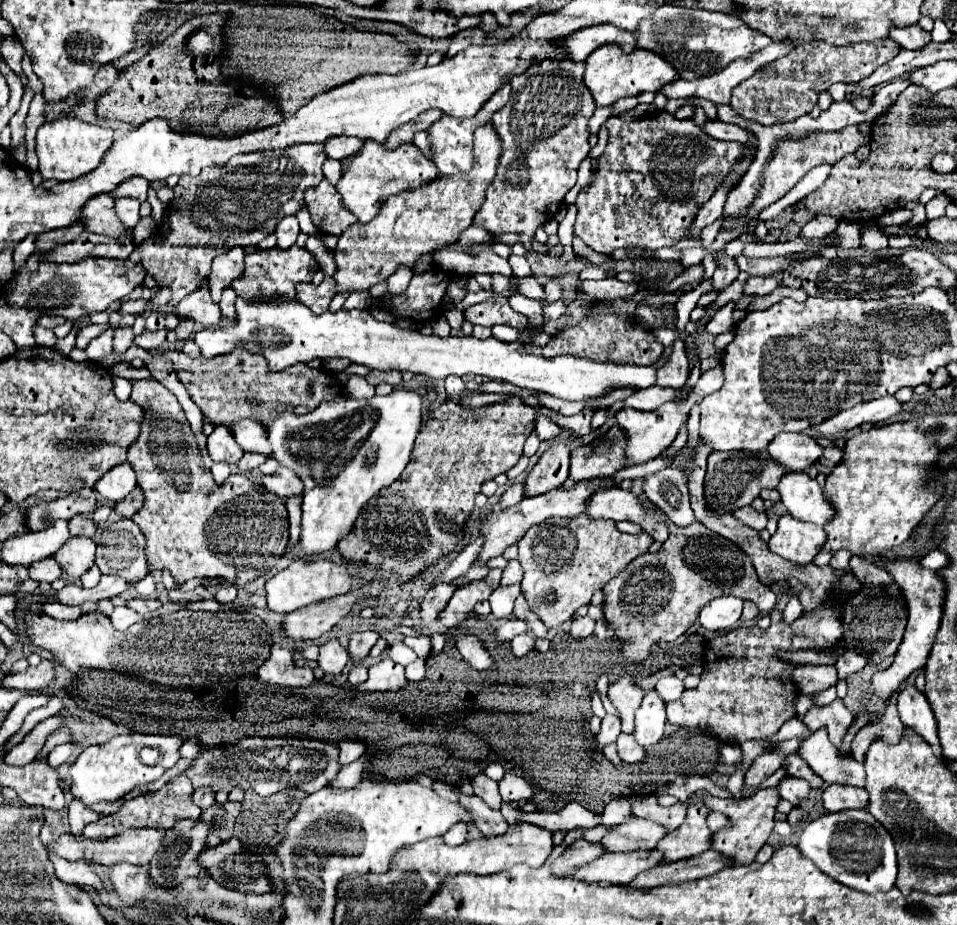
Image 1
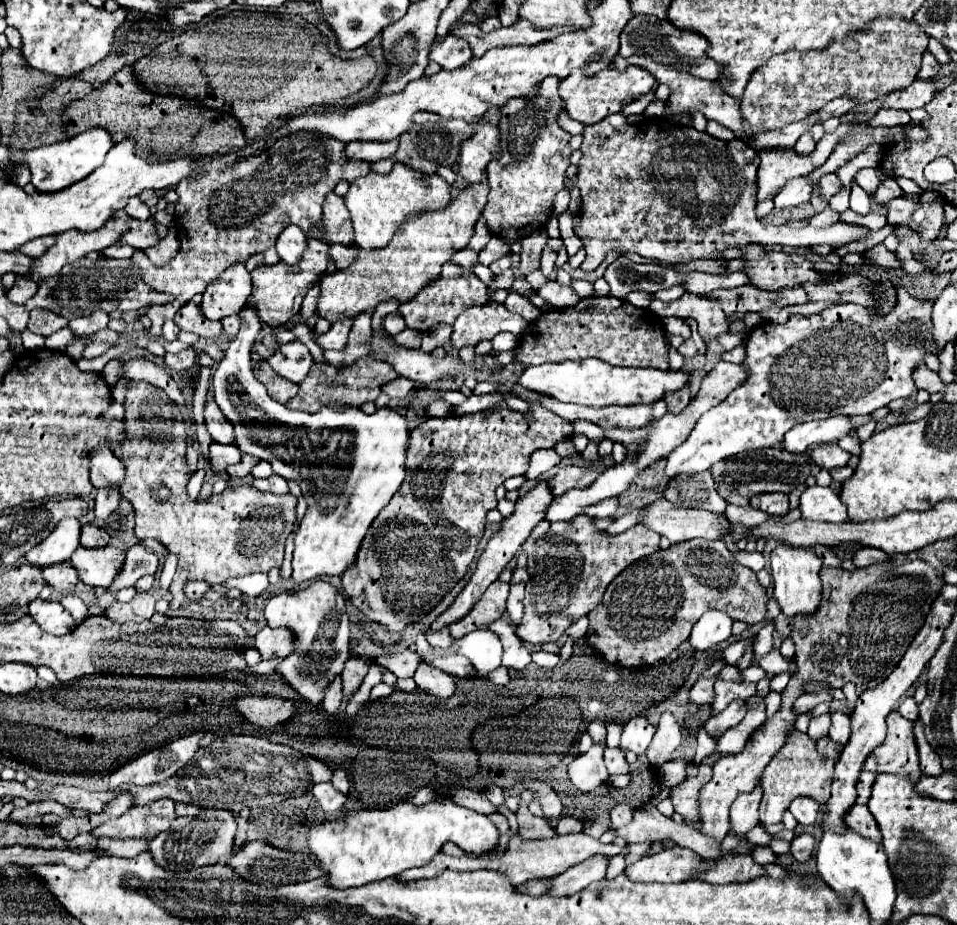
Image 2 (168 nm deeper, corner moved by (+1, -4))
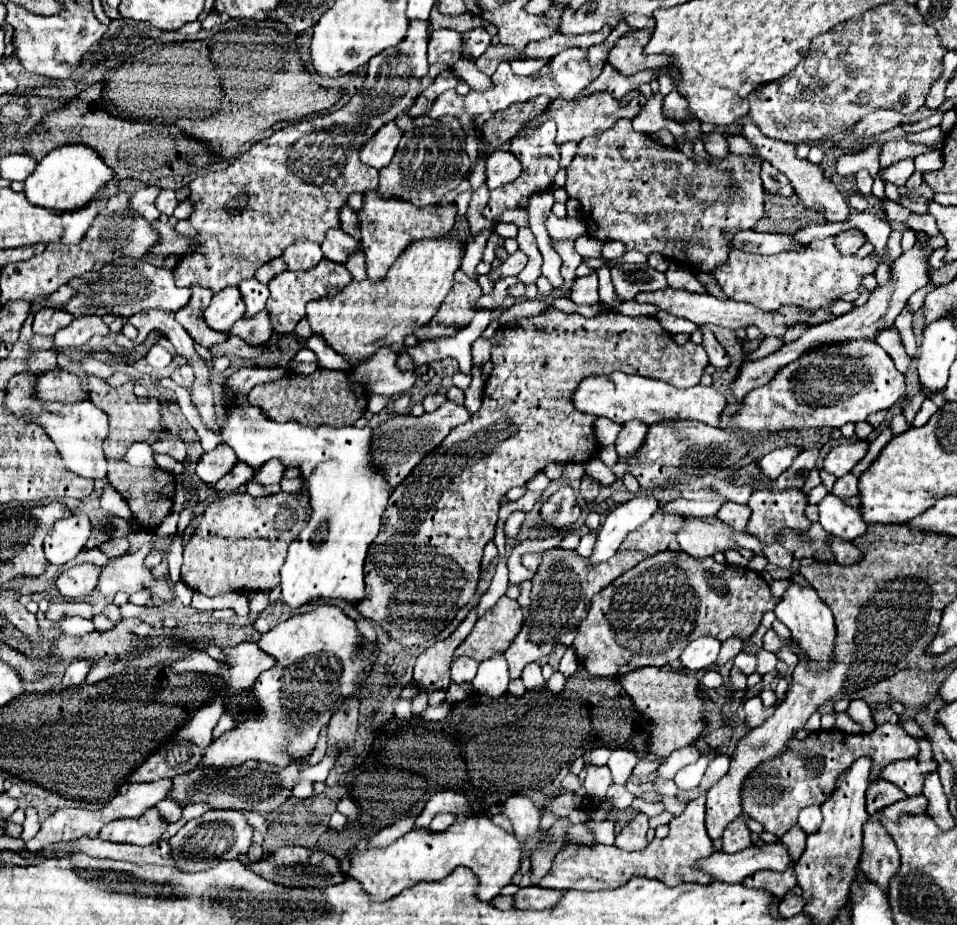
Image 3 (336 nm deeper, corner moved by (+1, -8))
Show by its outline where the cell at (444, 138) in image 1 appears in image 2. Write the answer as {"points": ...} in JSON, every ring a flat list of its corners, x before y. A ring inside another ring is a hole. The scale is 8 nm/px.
{"points":[[479,119,477,123,473,123,473,129,475,129,475,135,461,143,459,173,463,175,465,181,469,181,469,183,479,183,479,181,483,179,485,167,487,167,493,159,499,159,499,127,493,125,493,123,489,123,489,121]]}

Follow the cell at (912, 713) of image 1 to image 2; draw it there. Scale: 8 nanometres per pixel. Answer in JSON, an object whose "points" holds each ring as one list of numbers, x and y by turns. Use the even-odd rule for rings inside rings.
{"points":[[915,721,915,735,917,735,917,749,919,749,919,759,921,759,921,773,923,775,941,775,941,761,939,755,935,755,933,747,929,747,929,743,925,741,923,735,923,725,921,721]]}

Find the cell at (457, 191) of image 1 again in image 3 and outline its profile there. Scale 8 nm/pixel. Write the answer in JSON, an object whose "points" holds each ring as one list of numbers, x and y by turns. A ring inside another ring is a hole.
{"points":[[455,233,425,237,409,243,383,279,349,283,333,297,309,303,307,319,313,333,323,335,327,345,351,361,371,357,373,351,383,345,391,347,395,353,401,353,405,349,405,337,417,327,429,323,429,319,437,313,437,307,447,297,453,287,453,273,461,267,463,253,465,239]]}

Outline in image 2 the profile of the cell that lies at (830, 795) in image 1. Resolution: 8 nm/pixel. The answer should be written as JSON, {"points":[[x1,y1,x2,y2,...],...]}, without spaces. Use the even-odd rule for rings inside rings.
{"points":[[853,805,853,807,849,809,849,813,845,815,845,823,847,823,849,829,861,833,863,837,873,839,875,843,881,843,879,827,877,827,873,815,867,811,865,805]]}

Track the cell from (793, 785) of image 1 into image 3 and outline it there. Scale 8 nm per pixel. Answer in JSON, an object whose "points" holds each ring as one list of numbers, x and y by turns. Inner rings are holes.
{"points":[[811,805,811,807,805,807,799,811,799,827,805,831,805,833,813,833,817,831,817,827,821,825,823,817,821,817,821,809,817,805]]}

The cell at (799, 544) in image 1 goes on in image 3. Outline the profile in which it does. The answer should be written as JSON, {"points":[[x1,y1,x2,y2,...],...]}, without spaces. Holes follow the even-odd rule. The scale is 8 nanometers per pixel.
{"points":[[789,579,789,587,785,589,783,597,779,599,779,603,775,605,773,611,775,611,777,619,789,627,793,639,801,645,801,649,809,655,809,659,823,661,823,663,831,661,833,641,835,641,833,615,831,615,831,609,827,607,827,603,823,603,819,593,811,585,799,585,793,579]]}

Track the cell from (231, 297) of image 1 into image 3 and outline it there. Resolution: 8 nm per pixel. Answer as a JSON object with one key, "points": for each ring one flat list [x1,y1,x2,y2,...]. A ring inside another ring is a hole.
{"points":[[267,309,261,311,261,315,257,319,239,319,230,331,230,335,245,339,253,347,267,343,271,333,273,333,273,329,271,329,271,323,267,317]]}

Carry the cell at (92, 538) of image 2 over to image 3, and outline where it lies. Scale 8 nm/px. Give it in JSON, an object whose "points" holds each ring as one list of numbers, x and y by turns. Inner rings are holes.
{"points":[[109,539,103,545,99,545,99,551,105,553,107,557,119,557,129,551,129,541,127,539]]}

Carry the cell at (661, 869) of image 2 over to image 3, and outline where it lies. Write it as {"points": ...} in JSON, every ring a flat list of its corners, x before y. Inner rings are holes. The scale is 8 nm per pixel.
{"points":[[765,843,761,847,749,847,739,853,723,853,715,851,713,855,699,859,695,865,697,869,709,873,715,881,725,883,741,883,745,877,771,869,771,871,785,871,791,863,785,847,781,843]]}

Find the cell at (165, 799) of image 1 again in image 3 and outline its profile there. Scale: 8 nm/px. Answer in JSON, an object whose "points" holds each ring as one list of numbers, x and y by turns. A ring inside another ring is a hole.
{"points":[[149,807,137,819,125,818,108,823,108,831,100,831,98,836,115,843,135,843,135,845,149,845,161,839,163,831,167,831,169,823,159,813,157,807]]}

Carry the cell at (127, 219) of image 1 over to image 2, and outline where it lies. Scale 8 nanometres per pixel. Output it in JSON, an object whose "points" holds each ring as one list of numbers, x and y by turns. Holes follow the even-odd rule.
{"points":[[131,197,125,211,133,217,133,219,139,219,139,221,147,221,149,219,149,207,139,199,139,197]]}

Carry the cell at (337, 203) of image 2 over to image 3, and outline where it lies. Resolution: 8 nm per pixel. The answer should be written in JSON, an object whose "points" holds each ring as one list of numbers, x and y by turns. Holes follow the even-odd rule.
{"points":[[341,207,341,211,339,211,339,219,341,219,341,229,347,233,347,235,351,235,353,239,359,239,361,237,361,233,357,231,357,213,351,209,351,207]]}

